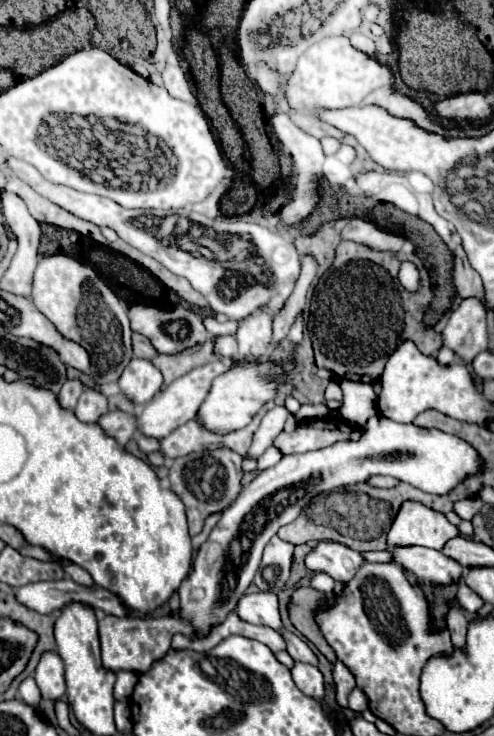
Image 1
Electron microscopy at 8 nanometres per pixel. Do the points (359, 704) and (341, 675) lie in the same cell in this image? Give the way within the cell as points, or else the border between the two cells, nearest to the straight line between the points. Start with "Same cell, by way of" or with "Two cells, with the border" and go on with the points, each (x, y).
Two cells, with the border (348, 707), (348, 696), (350, 695), (350, 692), (352, 692), (352, 690), (356, 687)

